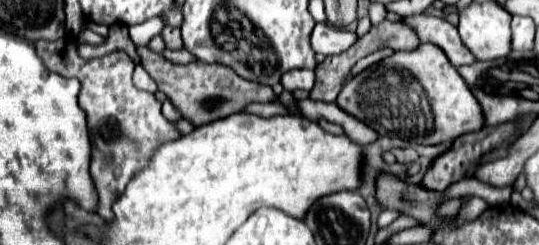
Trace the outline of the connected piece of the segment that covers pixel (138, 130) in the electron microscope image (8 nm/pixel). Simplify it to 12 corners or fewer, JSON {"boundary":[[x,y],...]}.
{"boundary":[[71,37],[35,41],[81,81],[97,215],[155,147],[177,139],[127,53],[85,59]]}

